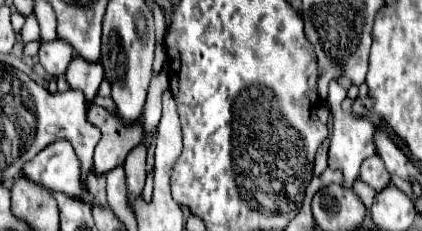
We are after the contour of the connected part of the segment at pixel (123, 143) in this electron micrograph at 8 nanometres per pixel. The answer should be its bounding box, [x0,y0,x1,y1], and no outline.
[88,103,146,175]

